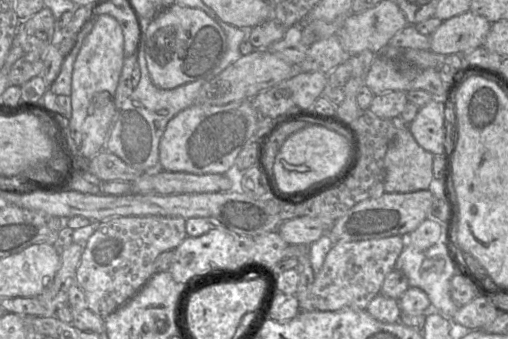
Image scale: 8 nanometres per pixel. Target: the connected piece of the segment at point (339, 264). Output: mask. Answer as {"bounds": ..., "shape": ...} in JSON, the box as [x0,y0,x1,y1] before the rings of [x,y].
{"bounds":[310,236,406,311],"shape":[[[391,236],[381,239],[335,242],[326,255],[310,291],[310,309],[339,311],[344,308],[366,310],[369,303],[381,293],[385,277],[395,269],[396,260],[406,245],[406,237]]]}

